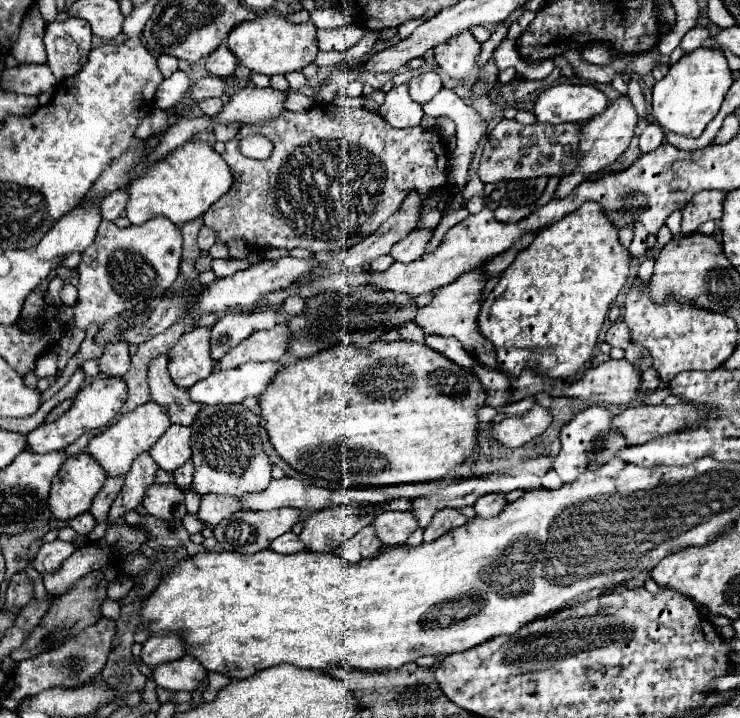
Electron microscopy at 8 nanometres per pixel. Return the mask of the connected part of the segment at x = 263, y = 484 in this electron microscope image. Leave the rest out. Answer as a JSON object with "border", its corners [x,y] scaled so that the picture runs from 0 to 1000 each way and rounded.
{"border":[[[324,563],[311,565],[273,565],[259,596],[259,643],[265,649],[259,682],[268,691],[276,688],[305,688],[327,694],[338,685],[351,685],[365,674],[368,646],[354,627],[351,616],[351,579],[341,577]]]}

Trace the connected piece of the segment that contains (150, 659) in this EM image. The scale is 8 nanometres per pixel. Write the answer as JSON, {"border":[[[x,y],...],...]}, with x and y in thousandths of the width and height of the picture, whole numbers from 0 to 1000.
{"border":[[[227,883],[227,886],[205,886],[195,894],[192,900],[192,922],[208,933],[208,928],[224,925],[224,922],[235,922],[241,916],[246,916],[249,908],[249,897],[246,889],[241,883]]]}

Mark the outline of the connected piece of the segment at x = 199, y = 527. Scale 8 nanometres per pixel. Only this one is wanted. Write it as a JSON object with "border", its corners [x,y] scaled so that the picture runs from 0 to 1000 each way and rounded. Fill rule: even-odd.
{"border":[[[251,714],[247,721],[247,731],[257,745],[272,742],[274,740],[276,728],[268,723],[262,716]]]}

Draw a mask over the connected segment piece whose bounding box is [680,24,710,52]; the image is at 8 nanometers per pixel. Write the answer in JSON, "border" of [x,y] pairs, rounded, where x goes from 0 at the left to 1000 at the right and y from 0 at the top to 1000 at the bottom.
{"border":[[[938,36],[924,53],[922,53],[922,58],[919,58],[919,64],[924,67],[924,72],[938,72],[941,67],[946,67],[946,61],[954,56],[959,50],[959,45],[957,45],[957,39],[954,36]]]}

